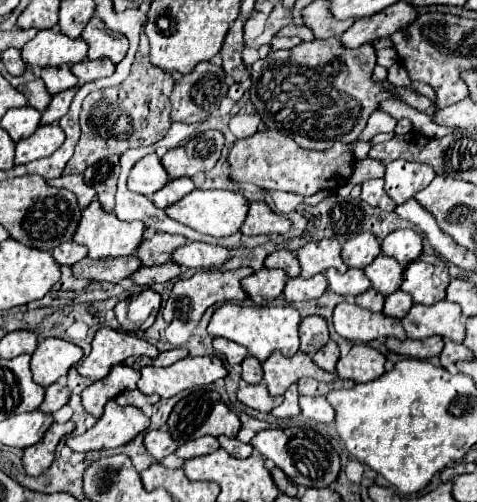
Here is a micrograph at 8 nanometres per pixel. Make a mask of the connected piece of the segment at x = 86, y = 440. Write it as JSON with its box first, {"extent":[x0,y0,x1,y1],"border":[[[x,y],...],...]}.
{"extent":[67,399,149,451],"border":[[[113,399],[105,405],[103,417],[83,435],[67,437],[67,445],[77,451],[95,451],[95,449],[115,449],[129,443],[141,431],[149,427],[149,419],[137,407],[121,407]]]}

